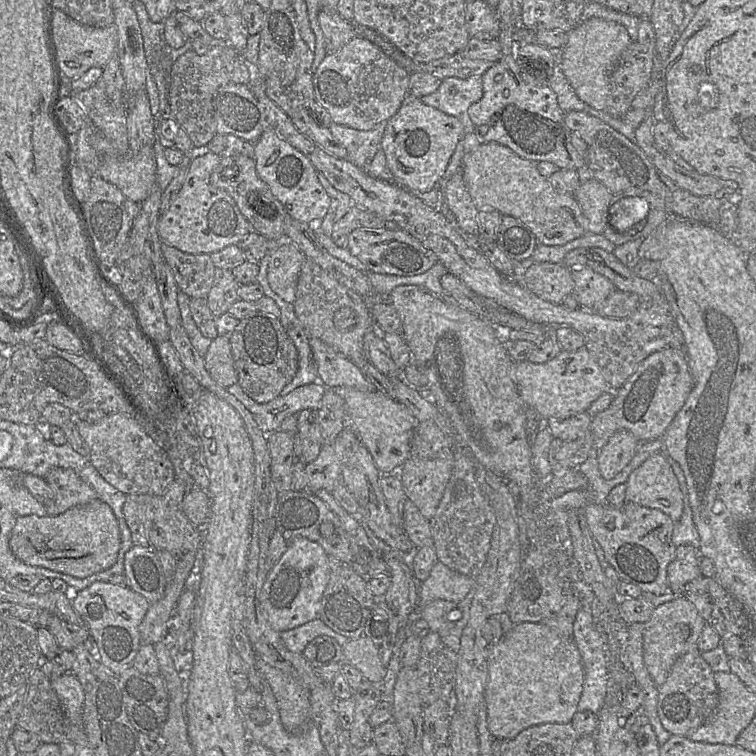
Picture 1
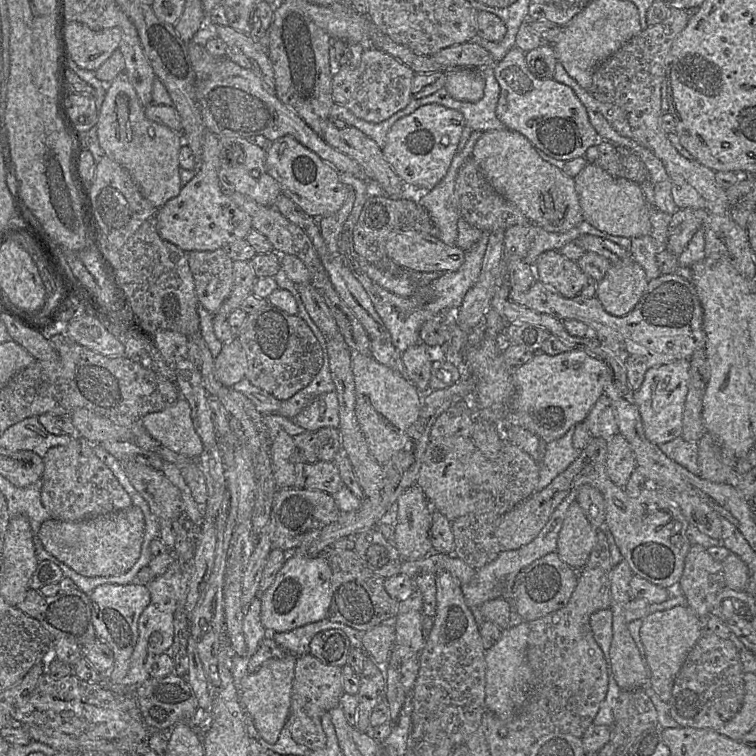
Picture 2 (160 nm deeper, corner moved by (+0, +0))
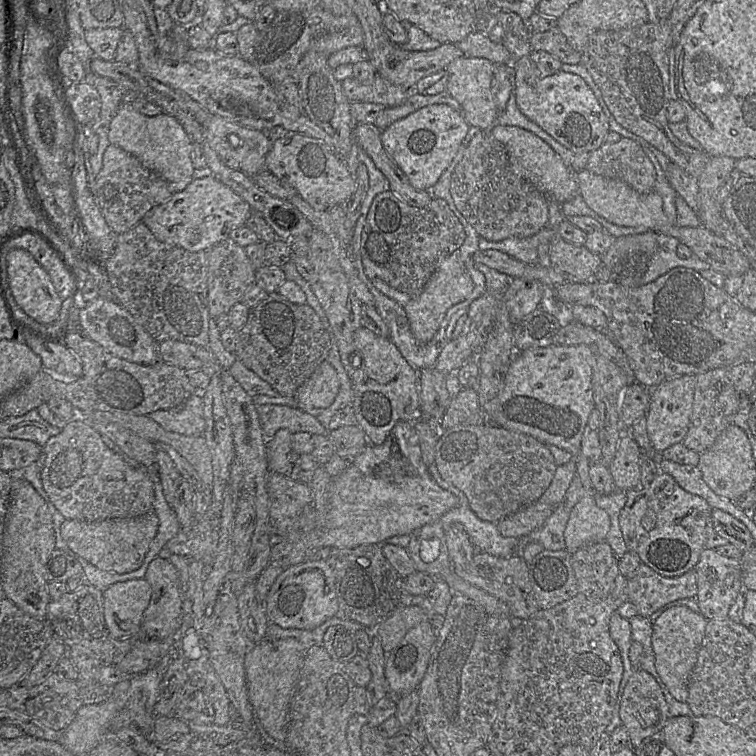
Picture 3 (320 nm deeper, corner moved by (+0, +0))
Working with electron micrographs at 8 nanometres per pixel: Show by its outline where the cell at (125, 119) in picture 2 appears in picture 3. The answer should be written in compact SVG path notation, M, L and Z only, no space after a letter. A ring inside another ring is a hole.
M123 101L108 128L110 144L118 146L138 158L150 171L163 178L172 194L184 190L193 180L190 151L192 141L179 121L171 115L161 113L153 117L136 111L131 101Z

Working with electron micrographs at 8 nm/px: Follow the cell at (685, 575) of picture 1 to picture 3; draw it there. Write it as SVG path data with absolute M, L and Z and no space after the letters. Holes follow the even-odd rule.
M705 548L693 570L697 575L695 600L700 613L707 620L727 619L731 605L744 591L740 560L725 557L714 549Z

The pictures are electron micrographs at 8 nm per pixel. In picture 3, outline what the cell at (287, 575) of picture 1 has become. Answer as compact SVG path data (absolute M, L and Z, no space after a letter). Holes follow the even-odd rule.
M309 559L289 566L277 577L264 601L268 622L283 628L314 629L338 611L335 577L331 566L323 559Z

